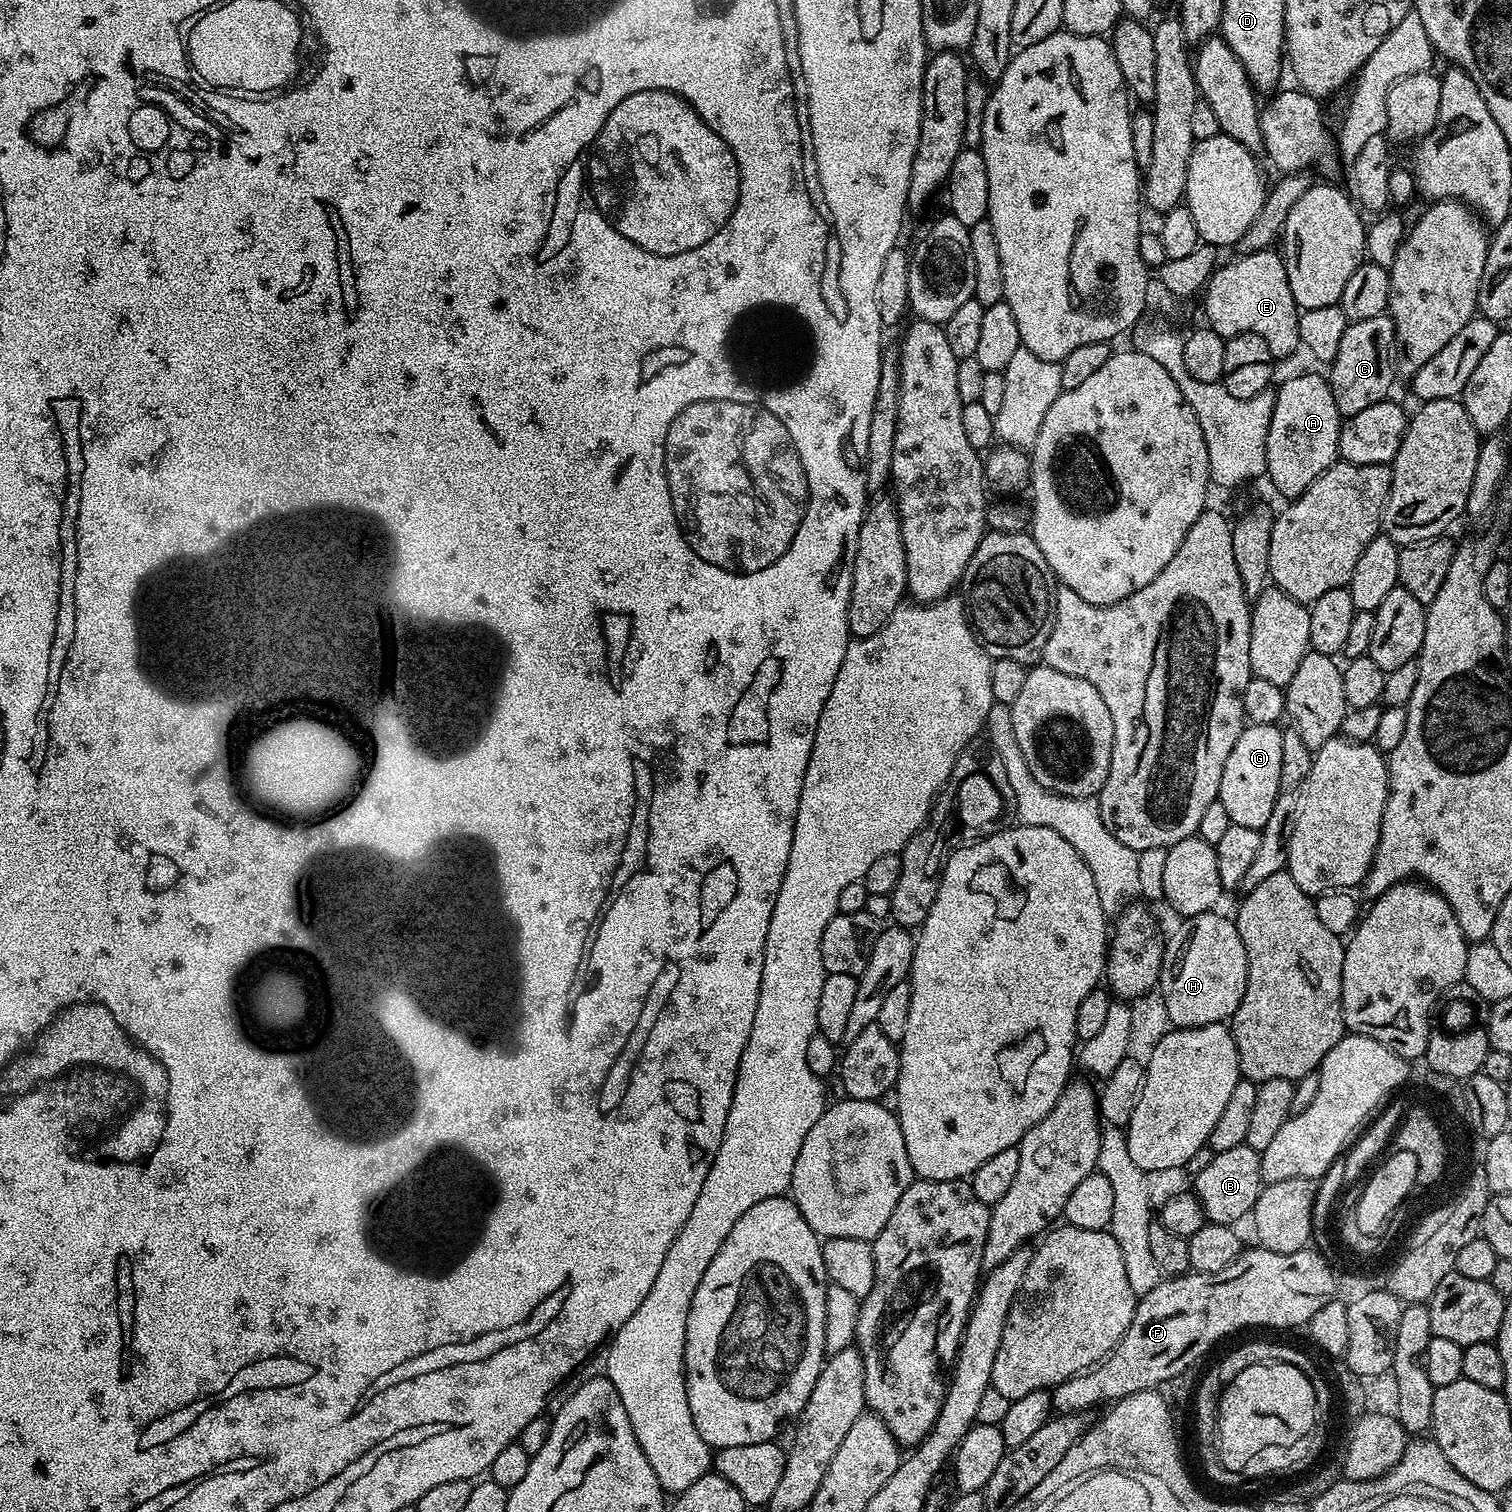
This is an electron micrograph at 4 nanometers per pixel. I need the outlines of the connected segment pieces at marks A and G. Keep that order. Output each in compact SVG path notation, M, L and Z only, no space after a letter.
M1300 372L1297 376L1292 376L1285 382L1281 388L1275 389L1276 401L1274 402L1274 414L1270 418L1270 430L1266 434L1266 462L1268 463L1268 471L1266 473L1267 479L1272 479L1272 484L1281 492L1282 495L1288 496L1284 498L1295 498L1301 496L1306 489L1310 486L1310 482L1314 482L1314 478L1318 478L1325 472L1331 464L1337 463L1339 452L1339 432L1342 423L1342 417L1338 406L1334 402L1334 394L1332 393L1332 387L1328 385L1327 379L1323 375L1320 376L1316 372Z
M1248 724L1242 730L1226 766L1222 766L1222 782L1218 799L1226 806L1230 822L1238 826L1264 828L1278 798L1278 782L1282 778L1282 742L1284 733L1275 724Z

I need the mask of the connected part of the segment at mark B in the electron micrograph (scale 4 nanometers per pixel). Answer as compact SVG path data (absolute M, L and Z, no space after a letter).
M1239 1144L1232 1147L1230 1150L1222 1150L1215 1153L1210 1166L1206 1166L1199 1174L1194 1177L1195 1196L1200 1199L1200 1205L1204 1211L1205 1221L1214 1224L1226 1224L1229 1226L1235 1225L1235 1220L1240 1220L1249 1215L1253 1206L1256 1204L1257 1198L1260 1197L1262 1181L1260 1179L1260 1153L1255 1152L1249 1144Z

